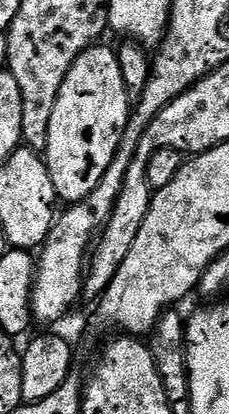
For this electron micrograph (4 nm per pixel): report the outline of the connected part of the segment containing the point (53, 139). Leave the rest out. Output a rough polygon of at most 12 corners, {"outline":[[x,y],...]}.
{"outline":[[112,47],[75,58],[43,159],[66,205],[107,174],[131,101]]}

